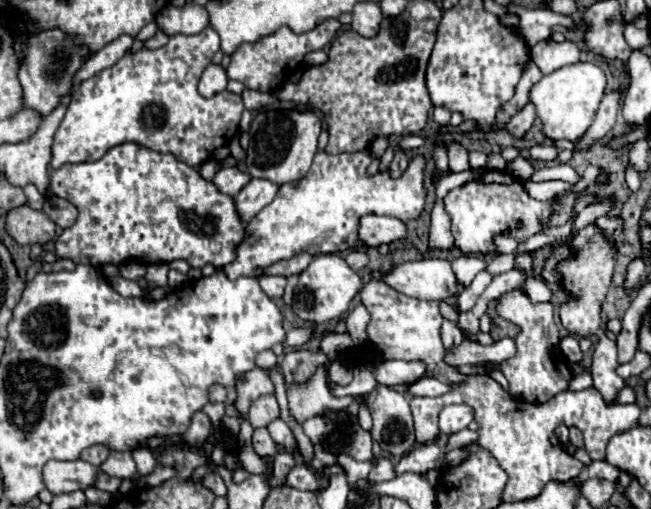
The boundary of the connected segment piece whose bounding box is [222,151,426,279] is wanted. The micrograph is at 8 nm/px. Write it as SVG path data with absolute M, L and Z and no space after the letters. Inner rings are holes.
M326 151L316 153L304 179L284 183L274 201L248 221L246 229L250 237L238 245L236 261L222 267L228 279L242 275L258 277L260 269L276 261L290 259L302 251L308 251L310 255L346 253L358 243L358 227L364 215L390 215L402 221L418 219L426 201L426 157L416 155L398 179L394 179L388 169L368 175L368 165L370 155L366 151L338 155L330 155Z

